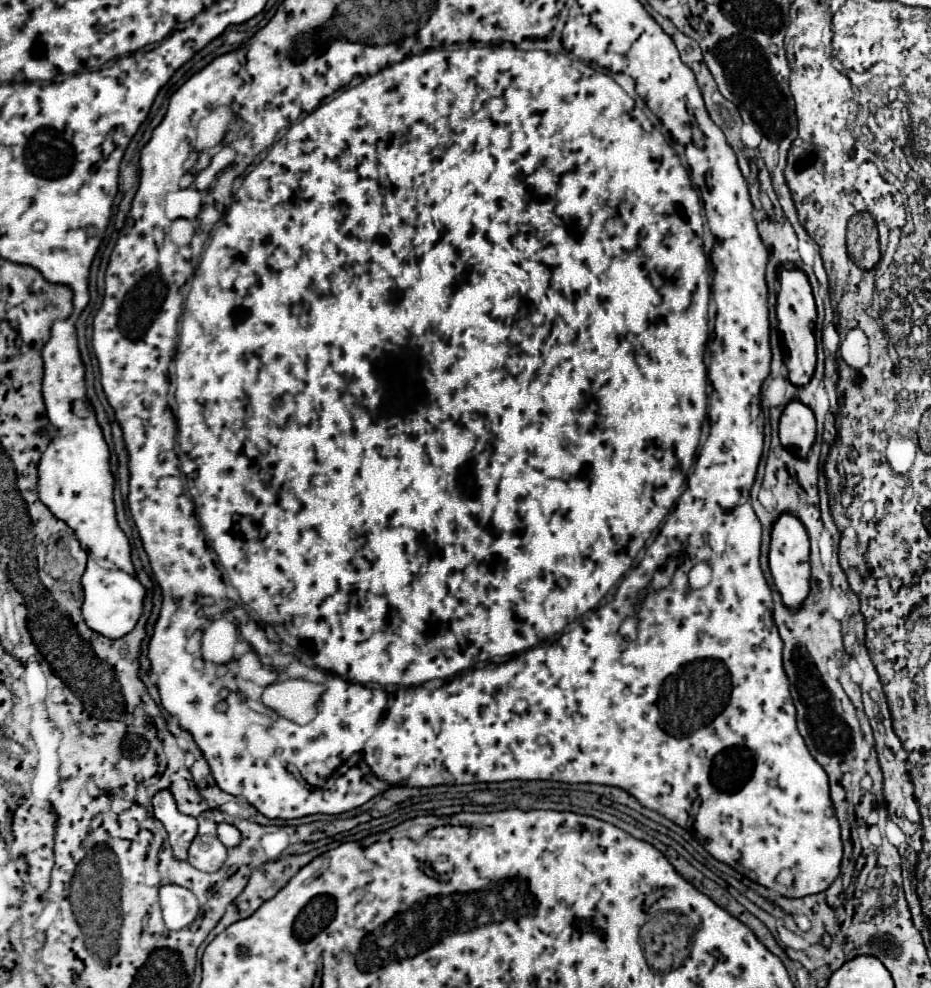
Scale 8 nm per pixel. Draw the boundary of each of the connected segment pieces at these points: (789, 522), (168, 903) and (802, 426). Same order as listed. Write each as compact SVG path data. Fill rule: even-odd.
M783 513L771 529L771 547L769 547L769 569L775 581L775 587L779 589L783 603L787 607L799 607L809 593L809 539L805 533L803 523L791 515Z
M175 883L161 885L159 899L163 909L163 921L173 931L187 927L197 915L197 899L185 887L179 887Z
M791 401L779 419L781 445L797 457L805 457L815 441L815 415L801 401Z

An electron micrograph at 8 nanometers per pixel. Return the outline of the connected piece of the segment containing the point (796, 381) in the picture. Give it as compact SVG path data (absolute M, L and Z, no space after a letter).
M779 267L779 283L781 289L777 293L777 321L779 321L779 331L785 343L785 365L789 369L789 381L793 385L805 385L815 371L815 297L811 291L811 283L801 269L785 269Z

